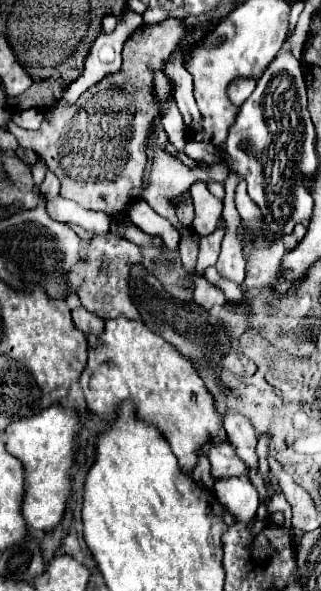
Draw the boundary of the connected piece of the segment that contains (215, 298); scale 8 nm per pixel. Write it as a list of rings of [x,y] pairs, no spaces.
[[[194,275],[192,279],[194,279],[194,301],[198,305],[202,305],[204,309],[210,309],[214,305],[224,305],[226,297],[224,297],[224,291],[220,287],[212,285],[202,275]]]

